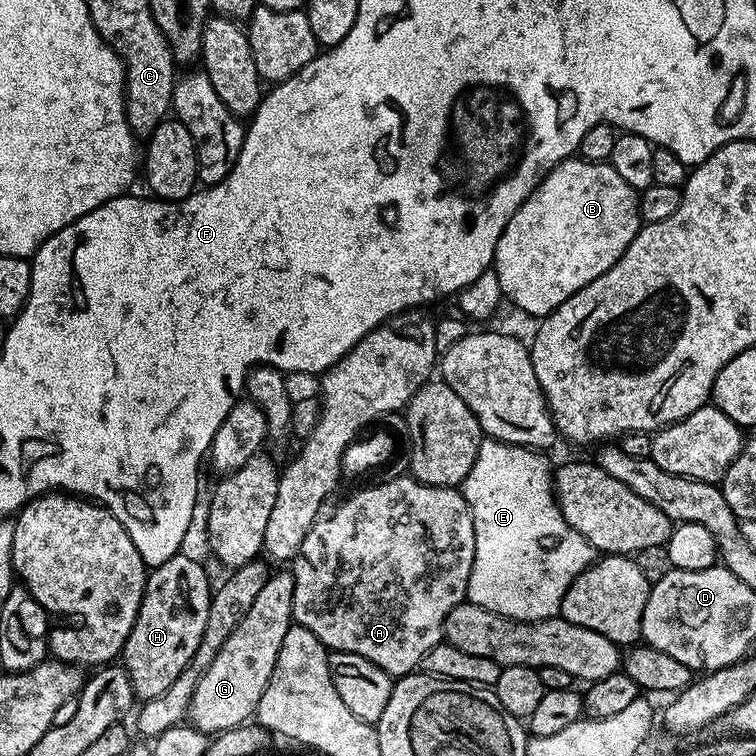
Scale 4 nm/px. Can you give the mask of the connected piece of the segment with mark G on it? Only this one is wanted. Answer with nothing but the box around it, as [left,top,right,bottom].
[187,571,294,734]

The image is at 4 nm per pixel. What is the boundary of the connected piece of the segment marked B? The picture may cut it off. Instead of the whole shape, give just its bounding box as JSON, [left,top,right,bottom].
[494,160,641,318]

